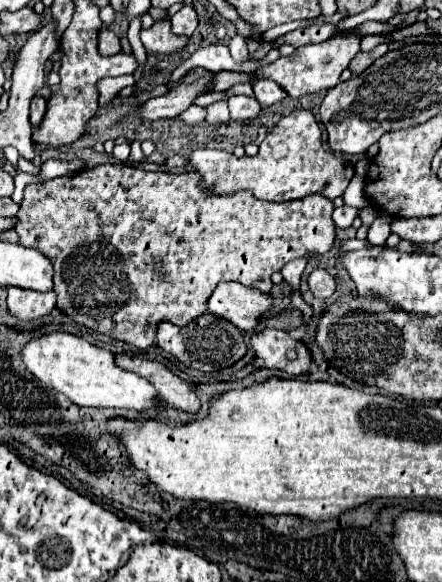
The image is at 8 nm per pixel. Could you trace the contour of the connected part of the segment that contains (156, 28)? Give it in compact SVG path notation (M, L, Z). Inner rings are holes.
M169 18L155 20L151 28L141 30L141 42L149 54L177 54L187 48L189 38L177 38L171 34Z

